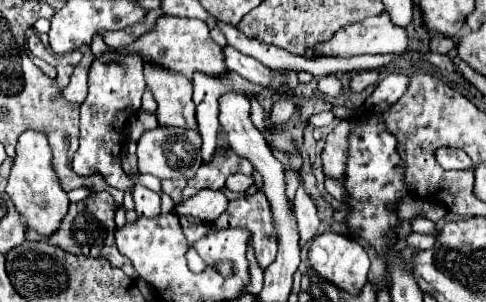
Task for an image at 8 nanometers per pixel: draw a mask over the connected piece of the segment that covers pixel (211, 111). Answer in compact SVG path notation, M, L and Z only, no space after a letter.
M199 71L193 73L193 101L197 105L197 127L203 137L203 163L209 163L211 155L215 153L219 131L217 99L229 89L237 89L247 95L259 94L264 90L261 85L247 83L243 77L231 71L223 75L205 75Z

